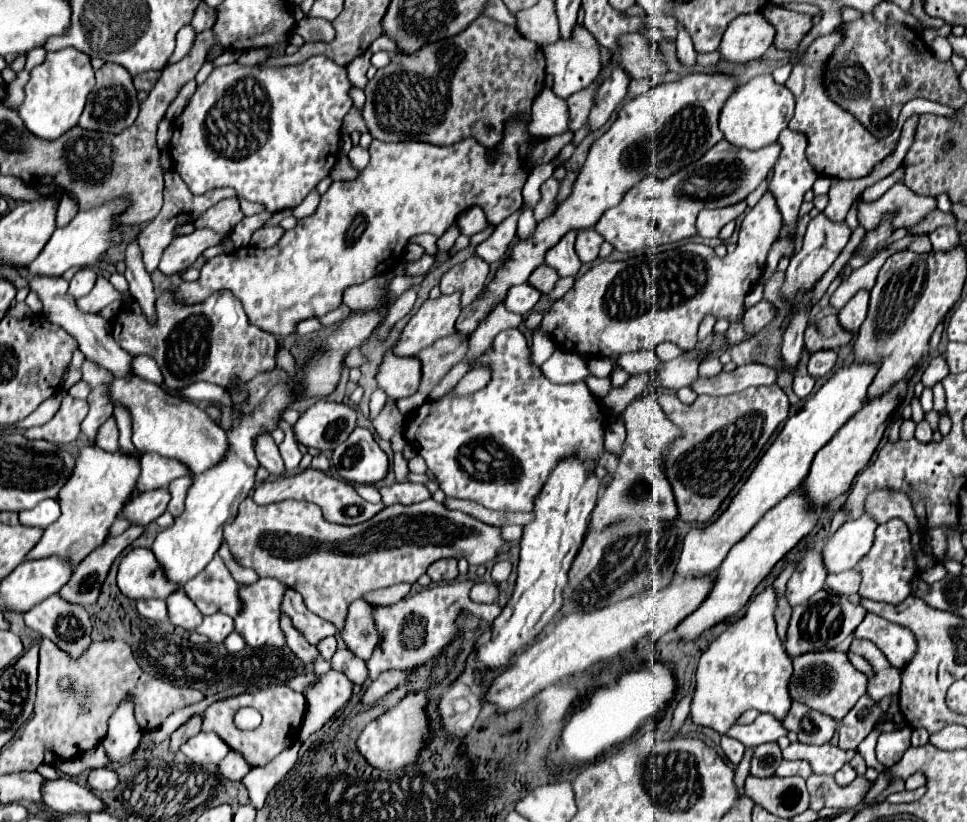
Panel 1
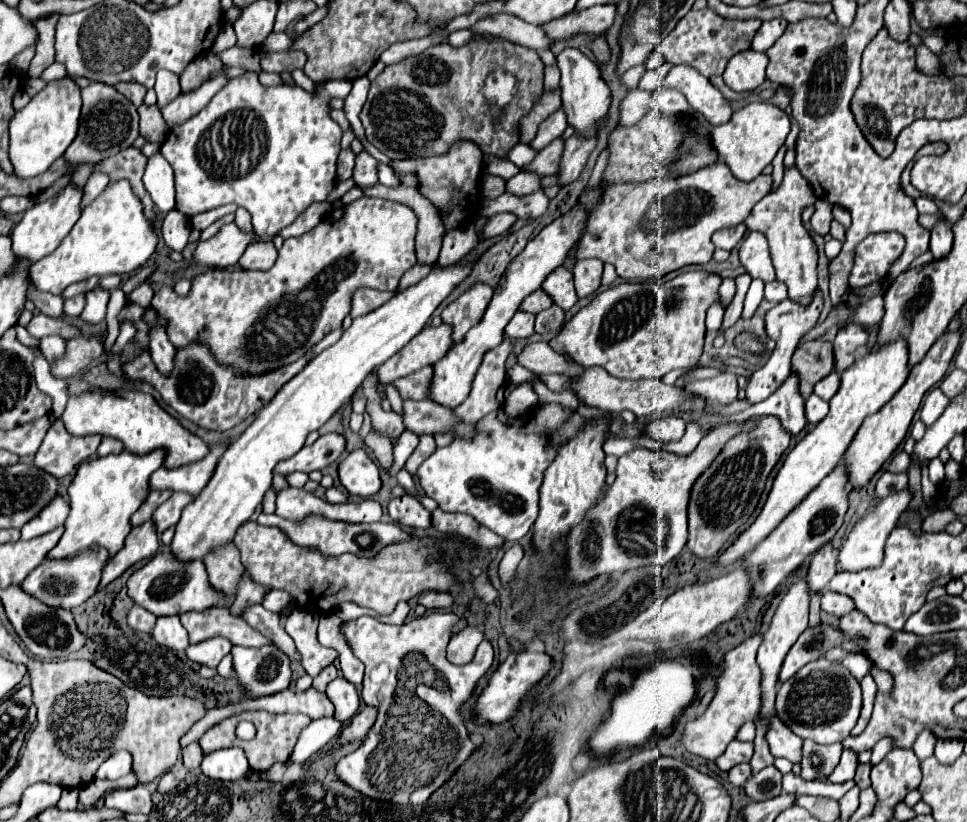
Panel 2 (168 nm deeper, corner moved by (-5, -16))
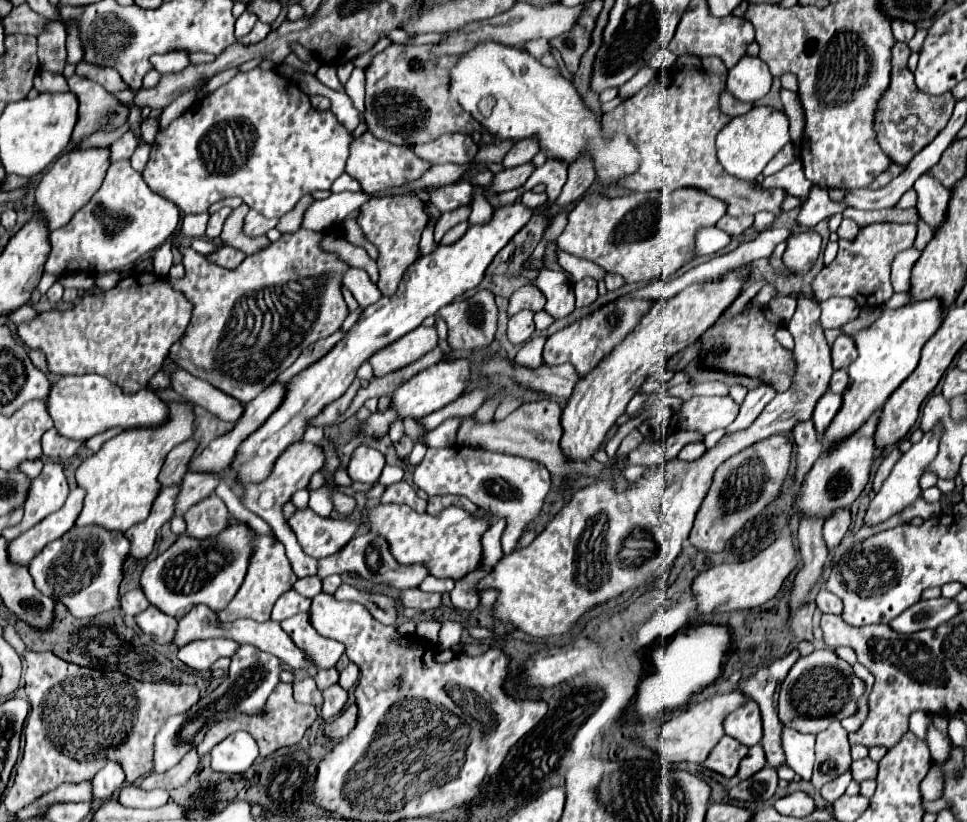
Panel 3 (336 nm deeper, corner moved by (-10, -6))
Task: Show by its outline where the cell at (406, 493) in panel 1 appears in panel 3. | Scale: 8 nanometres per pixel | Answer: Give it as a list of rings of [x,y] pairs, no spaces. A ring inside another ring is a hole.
[[[397,482],[397,484],[387,486],[385,492],[383,492],[383,496],[381,496],[381,502],[383,504],[389,504],[389,502],[407,504],[407,506],[411,506],[417,512],[425,512],[425,500],[417,498],[415,490],[407,482]]]

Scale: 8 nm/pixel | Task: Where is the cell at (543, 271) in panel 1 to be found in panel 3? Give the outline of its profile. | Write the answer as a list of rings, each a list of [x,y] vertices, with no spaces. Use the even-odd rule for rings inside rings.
[[[523,286],[517,292],[513,292],[513,296],[509,298],[509,308],[507,308],[507,316],[513,316],[521,310],[531,310],[531,312],[539,312],[545,306],[545,298],[541,296],[541,292],[537,292],[537,288],[531,286]]]

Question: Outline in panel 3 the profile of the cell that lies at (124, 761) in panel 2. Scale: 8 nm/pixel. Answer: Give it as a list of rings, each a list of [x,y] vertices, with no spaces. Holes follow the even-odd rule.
[[[109,762],[103,770],[99,770],[95,774],[95,778],[91,780],[91,794],[95,800],[103,802],[109,800],[113,796],[115,790],[121,788],[121,784],[125,782],[125,774],[121,770],[121,766],[117,766],[115,762]]]

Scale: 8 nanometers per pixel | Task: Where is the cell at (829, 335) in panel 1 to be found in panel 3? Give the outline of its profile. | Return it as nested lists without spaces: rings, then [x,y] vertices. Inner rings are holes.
[[[749,302],[737,316],[715,324],[701,336],[701,340],[697,342],[699,354],[701,354],[699,368],[749,376],[749,378],[755,378],[759,382],[773,386],[777,394],[785,392],[789,388],[789,382],[793,376],[793,358],[775,340],[777,329],[777,326],[773,326],[765,318],[763,308]]]

